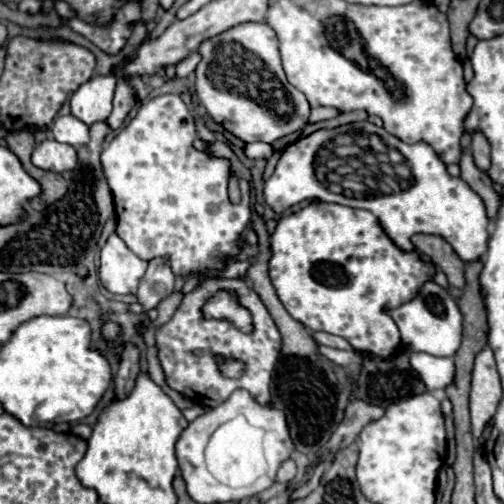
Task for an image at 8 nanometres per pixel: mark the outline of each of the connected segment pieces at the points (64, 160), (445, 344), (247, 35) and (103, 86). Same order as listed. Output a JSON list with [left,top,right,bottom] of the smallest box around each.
[[32,139,76,173],[390,281,463,357],[196,21,310,143],[72,75,116,125]]

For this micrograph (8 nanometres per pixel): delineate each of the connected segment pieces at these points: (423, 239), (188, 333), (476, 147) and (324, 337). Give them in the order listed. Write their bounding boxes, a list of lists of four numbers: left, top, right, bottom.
[[412,233,464,289],[156,279,282,407],[472,131,490,171],[314,333,352,349]]

